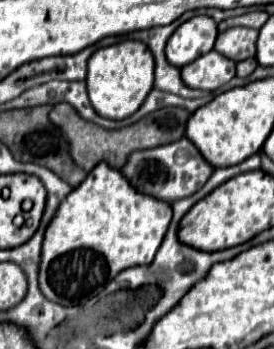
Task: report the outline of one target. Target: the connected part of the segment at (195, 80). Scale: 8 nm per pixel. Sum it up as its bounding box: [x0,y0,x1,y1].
[181,50,235,90]

